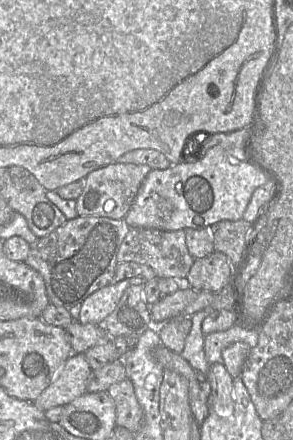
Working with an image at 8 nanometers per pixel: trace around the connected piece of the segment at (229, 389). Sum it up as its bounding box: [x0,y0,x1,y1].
[207,363,234,417]

